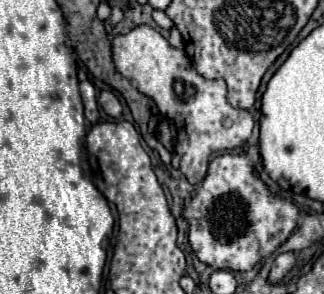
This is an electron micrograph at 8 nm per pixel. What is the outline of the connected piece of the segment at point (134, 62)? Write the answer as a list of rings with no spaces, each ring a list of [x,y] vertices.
[[[140,25],[136,29],[132,29],[130,33],[124,35],[116,35],[112,41],[112,51],[114,51],[114,65],[116,69],[146,97],[154,99],[154,103],[158,105],[160,113],[164,113],[168,119],[174,121],[176,125],[176,153],[180,155],[180,171],[186,175],[186,179],[192,185],[202,183],[206,169],[208,169],[208,157],[216,151],[224,151],[224,149],[236,149],[236,147],[244,147],[246,141],[252,135],[254,129],[254,119],[248,111],[244,109],[234,109],[228,101],[226,101],[226,83],[222,79],[210,81],[204,79],[202,75],[196,73],[196,69],[192,67],[190,59],[186,57],[184,51],[170,47],[170,43],[152,27],[148,25]]]

